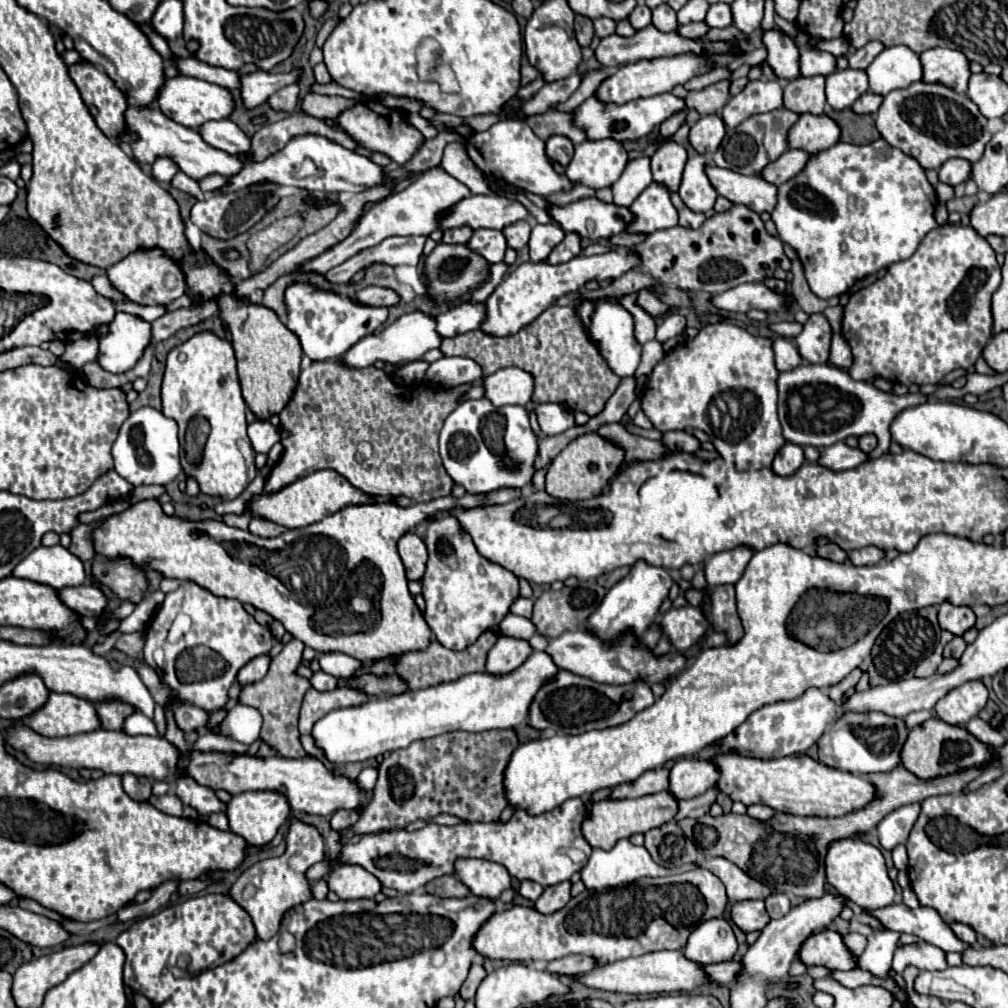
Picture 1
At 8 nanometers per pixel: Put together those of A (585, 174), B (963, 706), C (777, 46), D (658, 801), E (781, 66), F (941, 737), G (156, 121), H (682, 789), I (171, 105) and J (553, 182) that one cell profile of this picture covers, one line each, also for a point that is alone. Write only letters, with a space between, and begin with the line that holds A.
A
B
C E
D
F
G
H
I
J

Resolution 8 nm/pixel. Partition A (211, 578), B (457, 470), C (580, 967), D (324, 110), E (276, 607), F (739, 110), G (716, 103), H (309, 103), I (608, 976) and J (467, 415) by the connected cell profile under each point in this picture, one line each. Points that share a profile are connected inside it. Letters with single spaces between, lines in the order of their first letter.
A E
B J
C
D H
F
G
I

